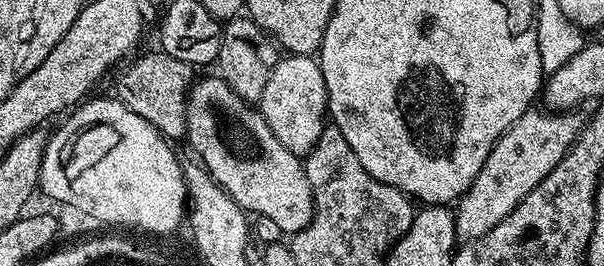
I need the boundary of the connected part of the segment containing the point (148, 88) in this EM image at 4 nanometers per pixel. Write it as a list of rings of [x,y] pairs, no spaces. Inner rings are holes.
[[[155,48],[131,63],[117,80],[116,97],[133,113],[147,119],[168,139],[184,137],[186,122],[186,98],[192,87],[194,67]]]

